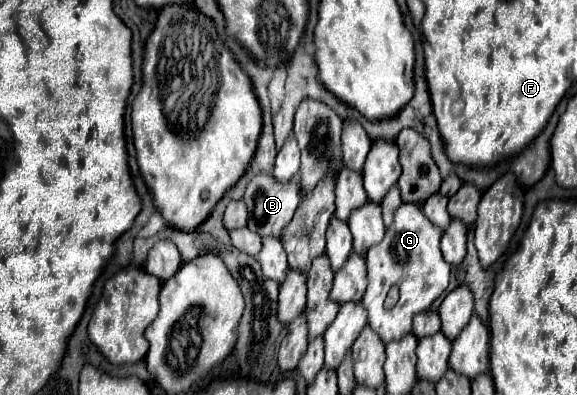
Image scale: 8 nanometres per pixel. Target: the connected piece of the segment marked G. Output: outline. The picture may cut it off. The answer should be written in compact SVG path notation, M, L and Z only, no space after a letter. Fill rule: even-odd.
M401 204L401 208L395 212L395 224L387 228L385 238L373 248L369 248L365 256L369 270L369 286L363 296L363 308L369 314L369 326L381 336L383 344L399 340L399 336L411 332L413 316L423 310L429 310L431 304L449 286L451 266L441 256L441 234L443 230L435 228L427 220L419 204ZM391 286L399 288L399 300L395 302L395 306L387 308L385 298Z

